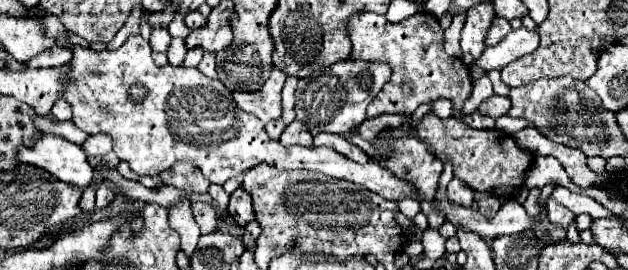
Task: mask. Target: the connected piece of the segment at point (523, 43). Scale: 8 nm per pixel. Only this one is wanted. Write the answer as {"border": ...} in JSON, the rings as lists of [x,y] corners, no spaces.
{"border":[[[522,26],[520,30],[512,30],[500,44],[488,46],[484,50],[484,54],[478,60],[474,60],[472,66],[482,68],[484,72],[502,70],[506,64],[514,62],[522,54],[534,52],[538,48],[538,44],[540,44],[538,30],[528,30]]]}

